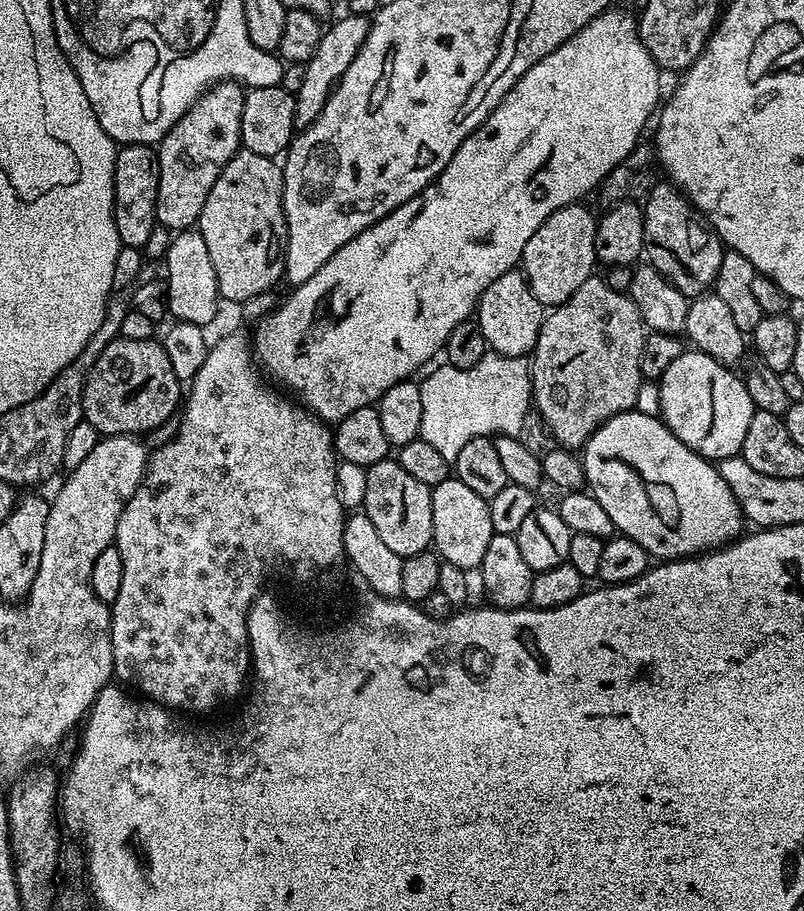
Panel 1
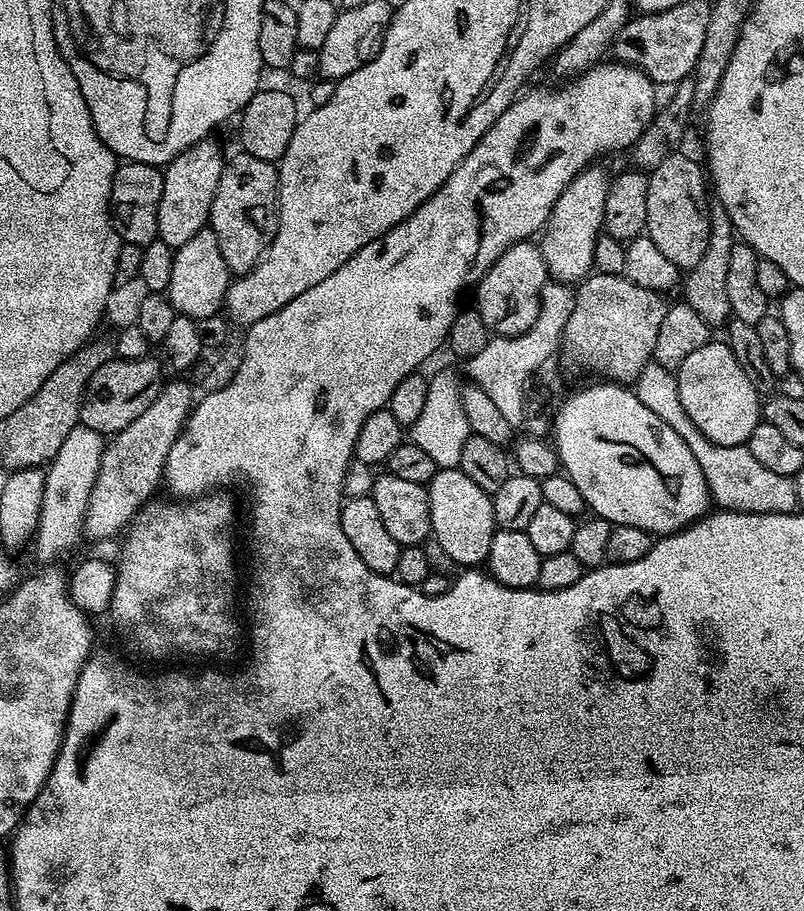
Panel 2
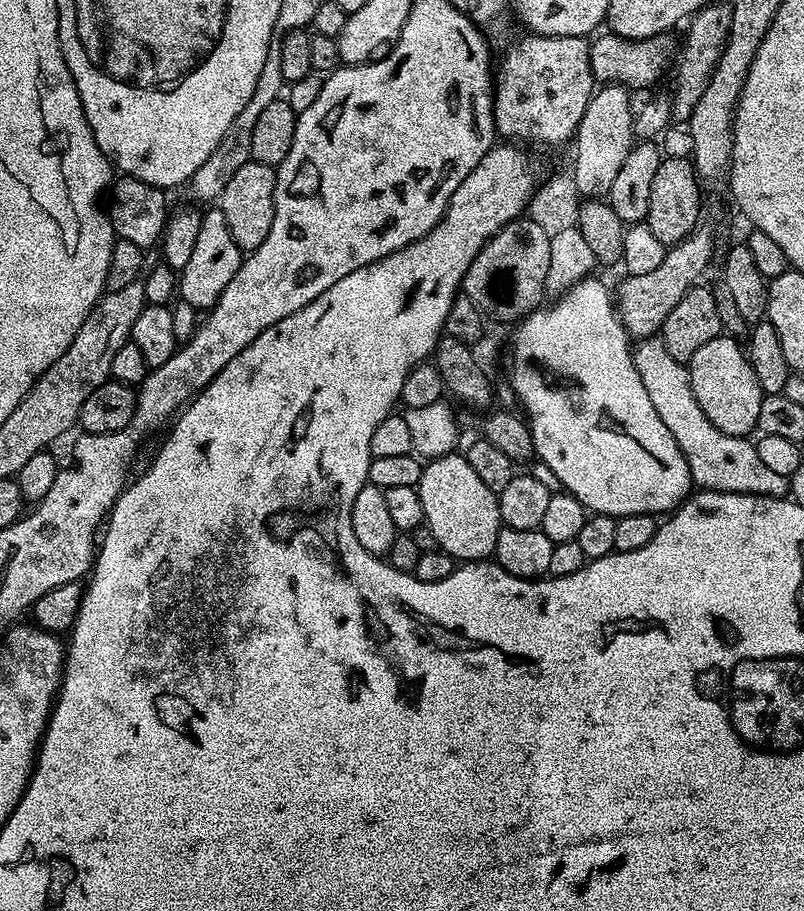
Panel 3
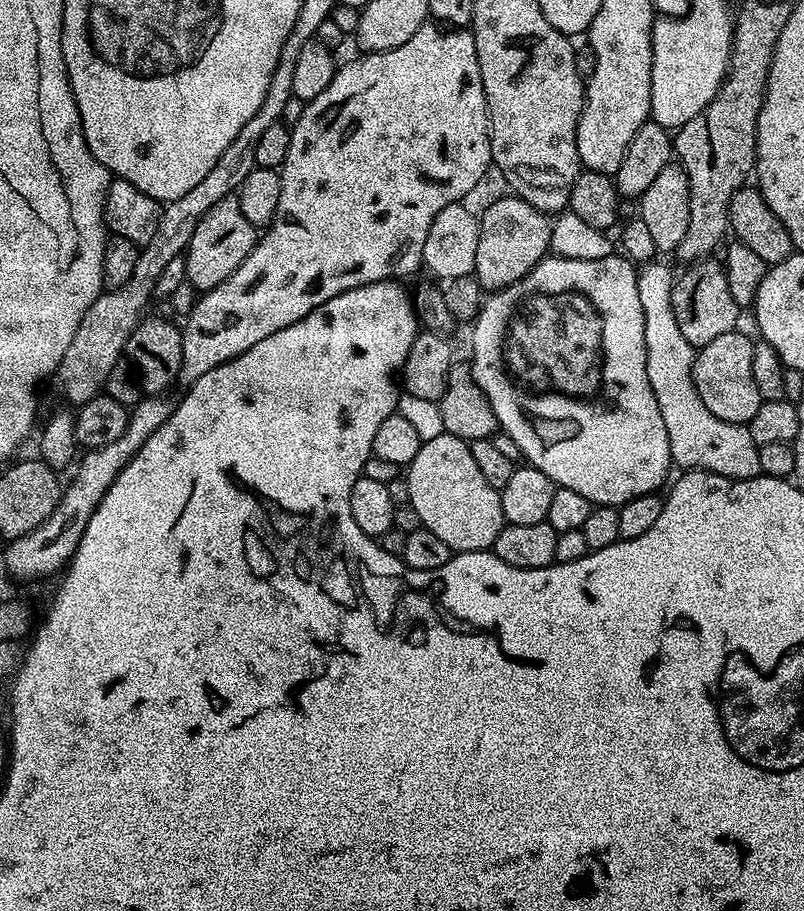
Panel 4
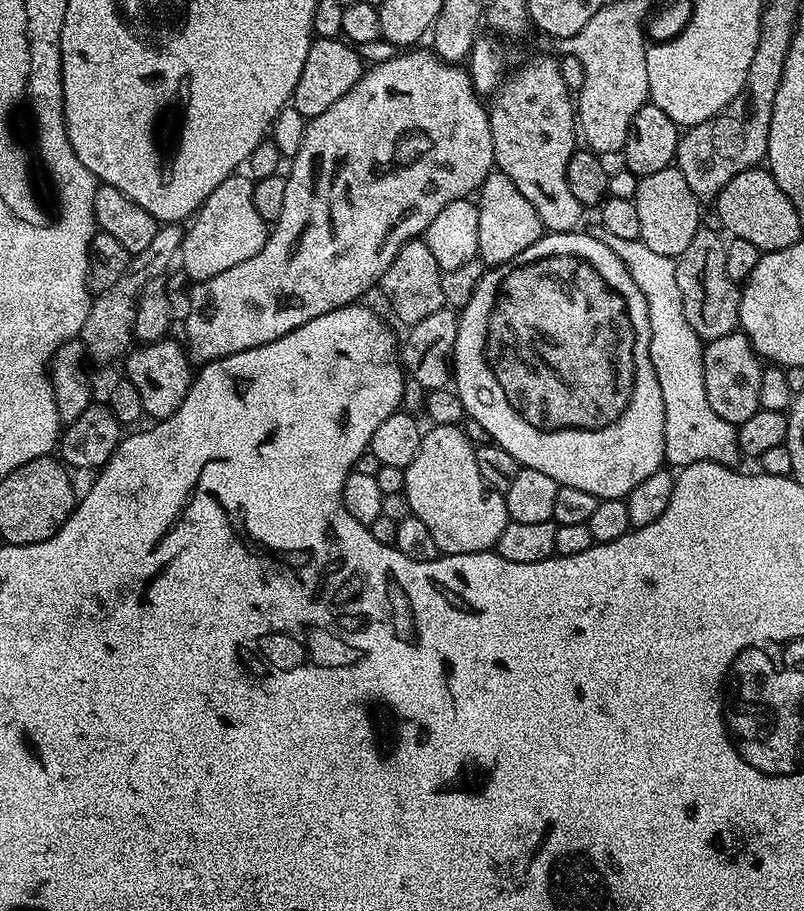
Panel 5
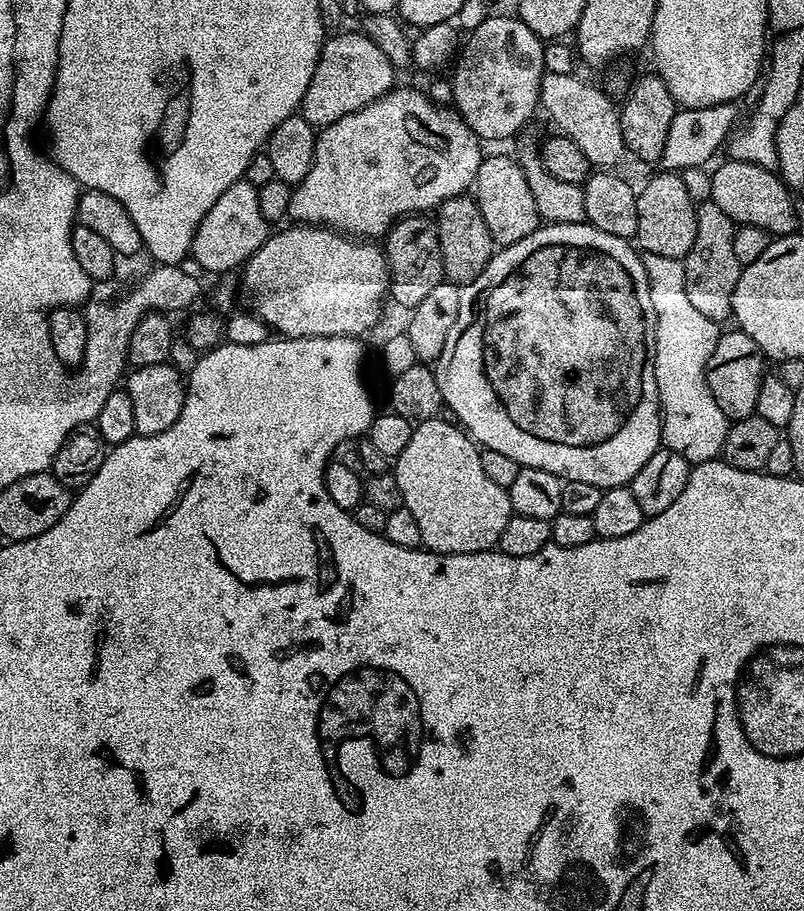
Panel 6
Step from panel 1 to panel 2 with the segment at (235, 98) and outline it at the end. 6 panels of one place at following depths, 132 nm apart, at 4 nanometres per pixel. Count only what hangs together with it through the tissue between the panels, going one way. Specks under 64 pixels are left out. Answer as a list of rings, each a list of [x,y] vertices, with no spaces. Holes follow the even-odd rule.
[[[215,139],[200,140],[192,148],[187,148],[178,158],[174,158],[163,169],[164,185],[162,186],[162,202],[158,202],[159,240],[173,250],[186,246],[198,230],[209,227],[212,219],[212,203],[218,190],[218,182],[222,178],[222,170],[226,156],[220,153]]]

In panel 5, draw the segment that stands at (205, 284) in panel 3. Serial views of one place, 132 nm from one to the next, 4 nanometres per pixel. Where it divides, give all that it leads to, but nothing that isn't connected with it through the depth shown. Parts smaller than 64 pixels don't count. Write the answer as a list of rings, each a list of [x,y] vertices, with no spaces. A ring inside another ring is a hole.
[[[233,174],[218,182],[218,186],[214,186],[214,194],[206,198],[204,205],[184,228],[178,264],[184,267],[192,282],[209,280],[214,278],[214,274],[222,274],[222,270],[230,270],[230,266],[238,266],[238,262],[246,262],[246,258],[254,258],[254,254],[258,254],[268,241],[270,228],[254,206],[252,185],[253,181],[244,174]]]

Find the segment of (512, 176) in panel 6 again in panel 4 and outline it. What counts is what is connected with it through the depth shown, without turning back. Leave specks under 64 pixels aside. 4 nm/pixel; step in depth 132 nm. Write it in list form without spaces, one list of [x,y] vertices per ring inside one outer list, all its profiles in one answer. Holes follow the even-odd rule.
[[[515,194],[496,200],[484,213],[480,212],[477,257],[474,258],[474,275],[481,289],[491,294],[518,282],[539,260],[550,252],[549,217],[539,212],[530,202]]]

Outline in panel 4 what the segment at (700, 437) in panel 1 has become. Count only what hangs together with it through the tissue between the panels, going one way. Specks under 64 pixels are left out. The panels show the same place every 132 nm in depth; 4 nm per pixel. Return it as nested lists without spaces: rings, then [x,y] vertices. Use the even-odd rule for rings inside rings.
[[[740,331],[721,334],[714,338],[714,342],[706,342],[706,346],[698,349],[696,360],[692,363],[692,377],[698,398],[706,402],[714,418],[722,418],[728,424],[747,425],[754,414],[758,414],[762,401],[754,382],[754,370],[750,370],[754,340]]]

